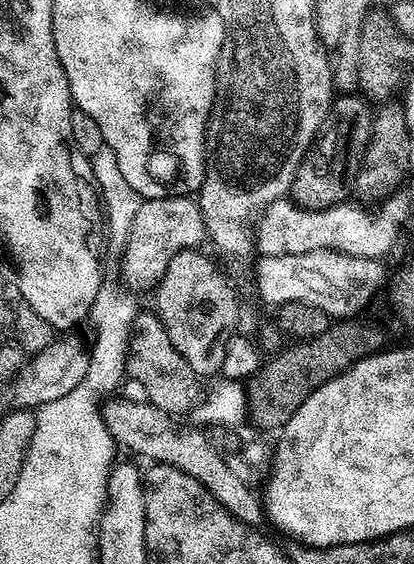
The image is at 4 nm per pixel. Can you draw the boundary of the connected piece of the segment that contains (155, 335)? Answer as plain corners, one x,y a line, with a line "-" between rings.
154,313
142,314
136,320
129,340
126,370
130,378
141,381
141,386
145,388
147,394
147,402
167,415
190,416
191,411
200,403
200,376
193,371
185,357
173,347
173,342
169,341
169,334
163,328
163,322

